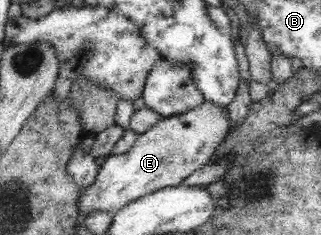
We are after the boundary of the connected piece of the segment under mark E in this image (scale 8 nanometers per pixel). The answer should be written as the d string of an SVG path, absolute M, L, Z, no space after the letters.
M203 101L202 106L190 112L162 119L148 132L139 135L127 152L107 155L93 184L78 188L75 202L78 212L86 217L93 212L113 214L141 196L182 185L189 176L213 160L218 146L229 135L230 126L228 110L212 101Z

